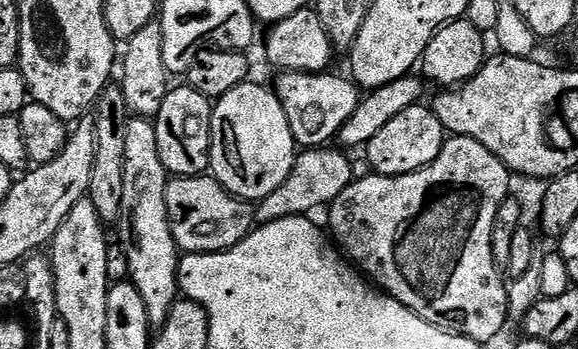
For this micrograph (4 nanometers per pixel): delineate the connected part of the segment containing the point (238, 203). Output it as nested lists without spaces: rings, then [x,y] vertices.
[[[174,176],[166,183],[166,203],[172,236],[186,254],[219,254],[250,235],[256,226],[251,203],[229,194],[212,176]]]

